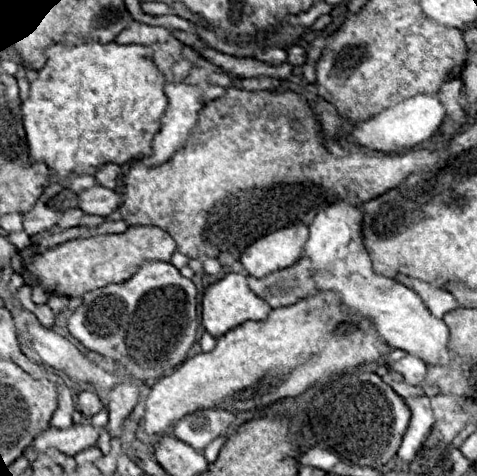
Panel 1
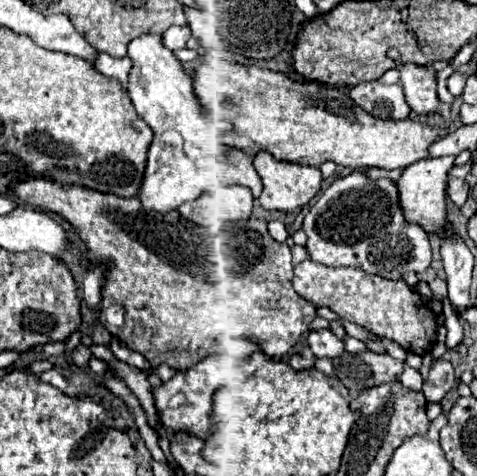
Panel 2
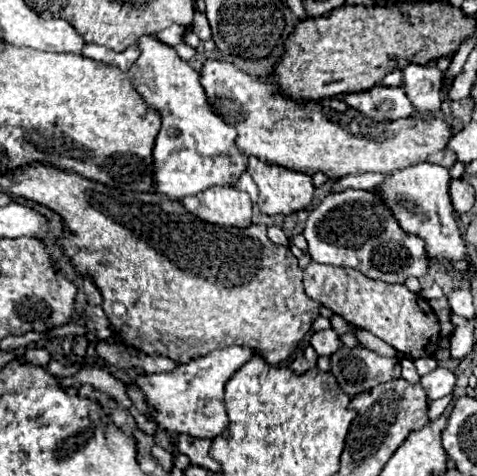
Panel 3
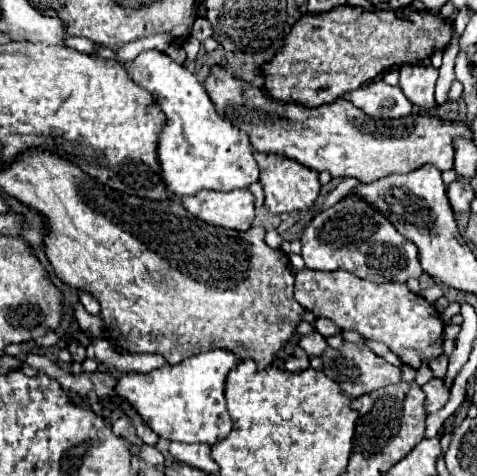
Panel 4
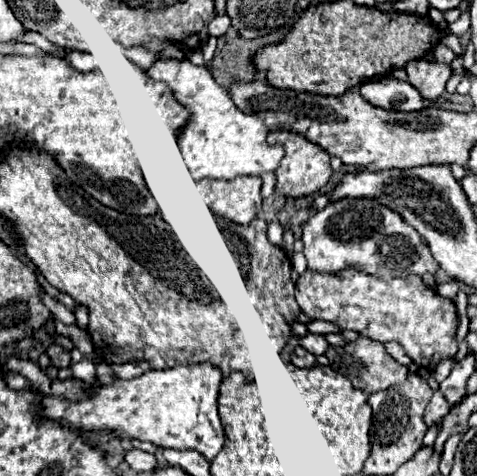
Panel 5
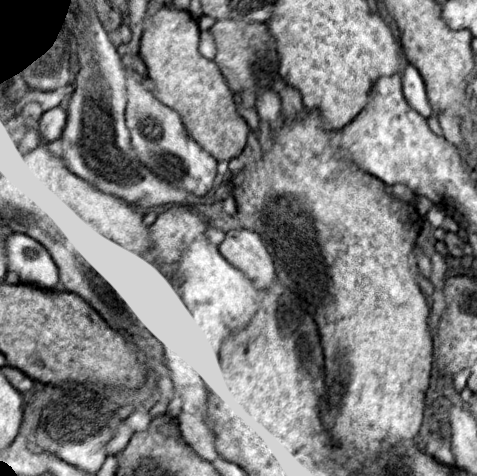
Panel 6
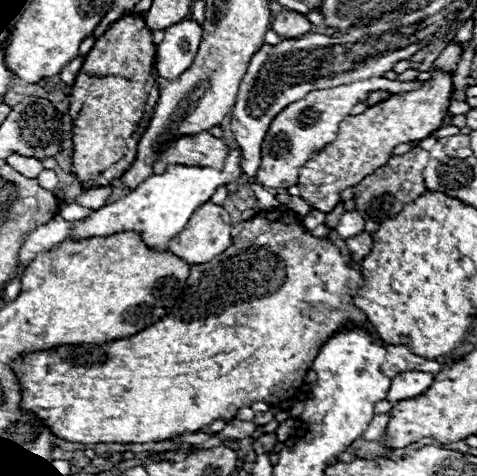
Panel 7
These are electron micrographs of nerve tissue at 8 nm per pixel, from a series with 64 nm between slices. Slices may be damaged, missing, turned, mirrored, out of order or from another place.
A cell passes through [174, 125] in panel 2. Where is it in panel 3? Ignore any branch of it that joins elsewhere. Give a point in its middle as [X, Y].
[195, 148]

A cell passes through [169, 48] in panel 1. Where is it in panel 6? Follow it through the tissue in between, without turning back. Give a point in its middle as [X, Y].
[414, 90]

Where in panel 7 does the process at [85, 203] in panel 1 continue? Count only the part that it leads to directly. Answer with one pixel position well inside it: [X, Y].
[352, 223]

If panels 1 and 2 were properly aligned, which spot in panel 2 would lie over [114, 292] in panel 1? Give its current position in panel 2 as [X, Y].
[371, 265]

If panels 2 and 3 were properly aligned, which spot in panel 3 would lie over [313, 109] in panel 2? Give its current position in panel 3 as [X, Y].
[304, 117]

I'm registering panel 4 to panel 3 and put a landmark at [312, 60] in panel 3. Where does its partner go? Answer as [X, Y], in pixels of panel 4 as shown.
[317, 58]

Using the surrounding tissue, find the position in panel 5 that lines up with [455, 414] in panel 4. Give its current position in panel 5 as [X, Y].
[459, 416]

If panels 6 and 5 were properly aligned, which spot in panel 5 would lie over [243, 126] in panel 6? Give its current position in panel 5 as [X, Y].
[311, 315]

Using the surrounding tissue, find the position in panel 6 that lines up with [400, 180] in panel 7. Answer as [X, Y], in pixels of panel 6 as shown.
[244, 50]

